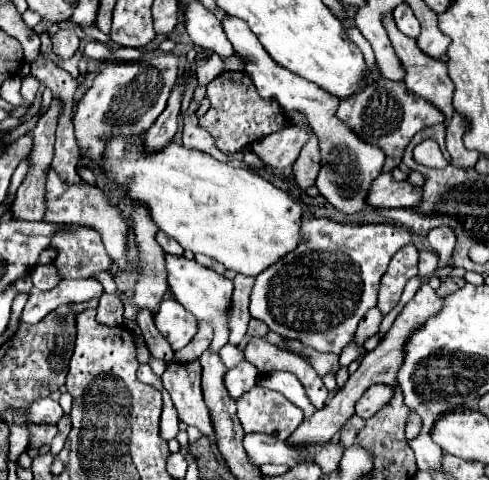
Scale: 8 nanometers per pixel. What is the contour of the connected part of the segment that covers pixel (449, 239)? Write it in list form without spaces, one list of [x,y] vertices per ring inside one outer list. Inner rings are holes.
[[[437,226],[427,234],[427,240],[431,244],[431,248],[439,254],[439,264],[447,262],[447,258],[451,256],[453,248],[455,248],[455,232],[449,226]]]

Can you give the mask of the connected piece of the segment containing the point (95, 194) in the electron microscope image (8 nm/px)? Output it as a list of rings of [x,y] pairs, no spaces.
[[[49,170],[47,176],[47,214],[45,222],[79,222],[85,226],[95,228],[101,234],[101,240],[105,244],[107,254],[111,260],[119,266],[119,270],[127,268],[127,222],[119,214],[119,210],[111,204],[109,196],[89,184],[67,184],[63,182],[53,170]]]

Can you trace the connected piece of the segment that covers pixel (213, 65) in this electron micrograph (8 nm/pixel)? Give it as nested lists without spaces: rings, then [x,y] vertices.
[[[213,54],[207,60],[197,62],[197,80],[199,80],[199,84],[209,84],[213,78],[217,78],[225,70],[223,66],[225,64],[217,54]]]

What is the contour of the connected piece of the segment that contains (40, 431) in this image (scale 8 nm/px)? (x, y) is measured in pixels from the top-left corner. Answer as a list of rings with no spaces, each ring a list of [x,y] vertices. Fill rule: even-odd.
[[[31,426],[29,434],[31,448],[41,448],[43,444],[51,444],[53,436],[57,434],[57,426]]]

